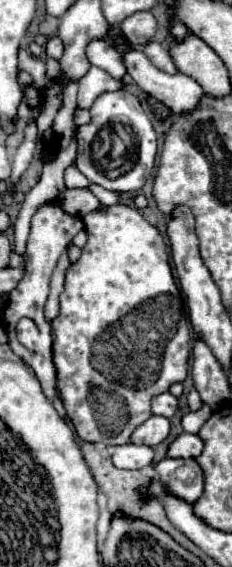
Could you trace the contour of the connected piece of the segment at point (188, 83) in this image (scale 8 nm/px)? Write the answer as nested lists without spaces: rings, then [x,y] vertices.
[[[123,50],[123,62],[133,82],[171,110],[171,116],[189,114],[205,96],[199,82],[187,74],[165,74],[155,68],[143,52]]]

